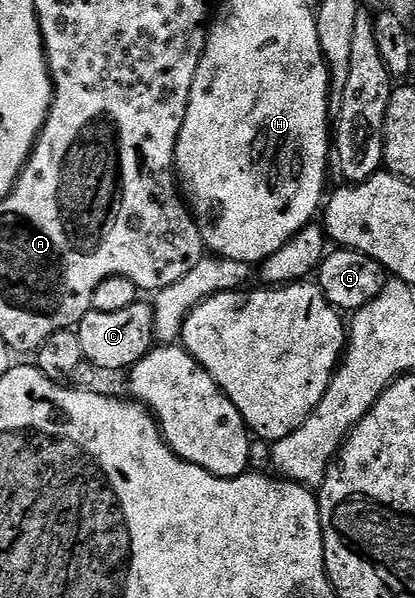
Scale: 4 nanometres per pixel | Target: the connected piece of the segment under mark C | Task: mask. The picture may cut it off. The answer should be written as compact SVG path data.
M137 301L129 305L129 309L120 309L117 313L101 313L91 311L79 322L77 328L79 340L81 341L81 353L88 364L92 363L95 367L100 367L103 371L123 371L135 366L137 361L141 361L153 350L155 337L155 308L150 302Z

